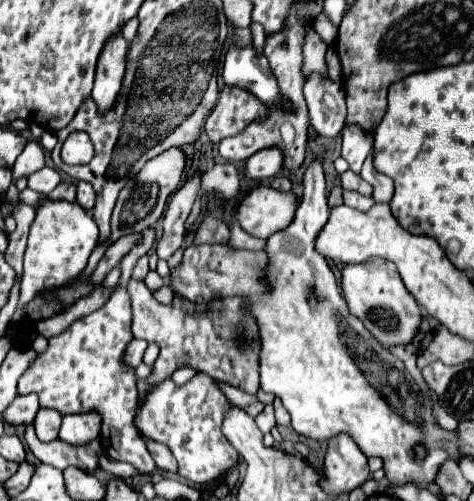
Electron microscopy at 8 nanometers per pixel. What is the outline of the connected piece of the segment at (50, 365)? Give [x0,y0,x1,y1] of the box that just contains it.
[19,227,157,475]

